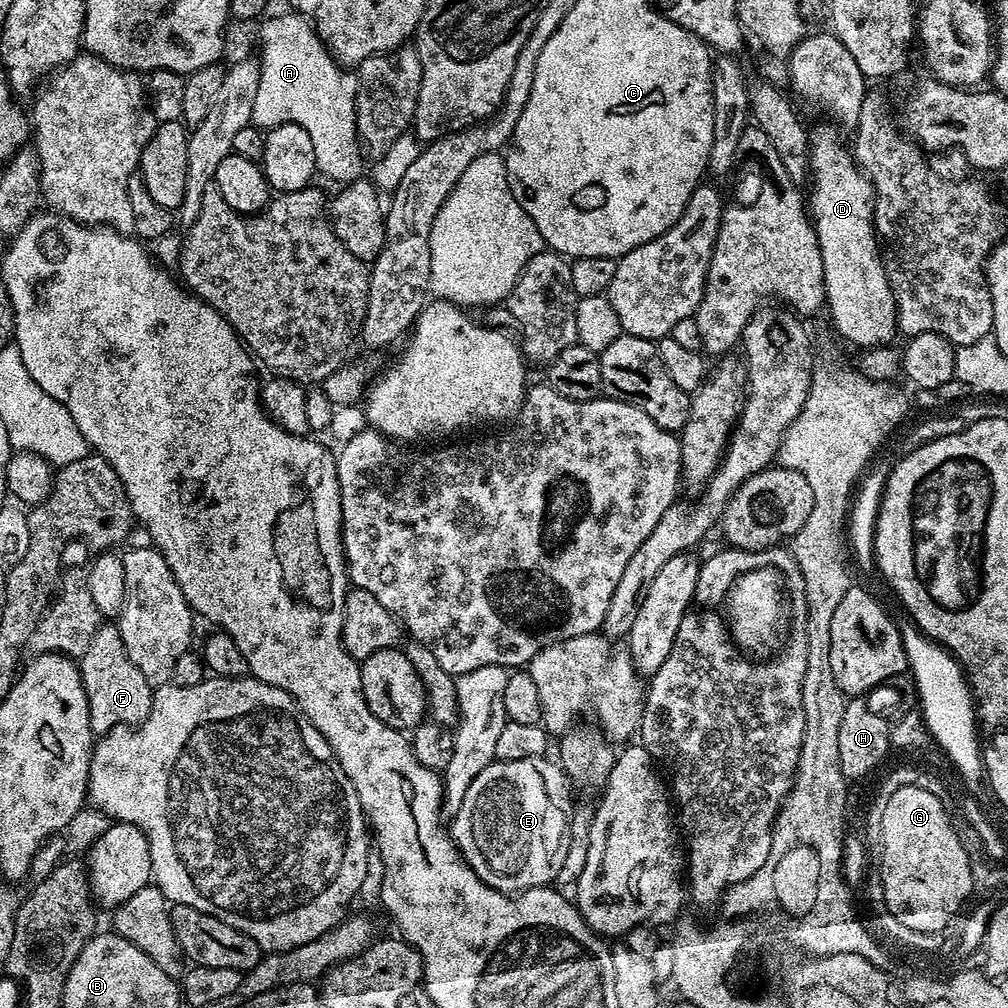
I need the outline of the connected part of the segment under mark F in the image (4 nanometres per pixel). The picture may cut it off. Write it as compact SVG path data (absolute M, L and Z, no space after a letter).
M101 623L86 654L78 658L80 681L86 690L86 702L93 733L103 734L123 724L135 726L145 720L152 709L154 685L146 682L142 670L130 662L122 634L115 623Z

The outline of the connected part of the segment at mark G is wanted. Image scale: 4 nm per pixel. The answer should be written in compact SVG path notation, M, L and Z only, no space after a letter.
M910 784L896 789L883 811L878 871L884 884L885 906L898 922L910 930L944 932L952 915L963 906L964 899L974 892L973 861L968 861L968 852L944 806L945 801L940 796Z

